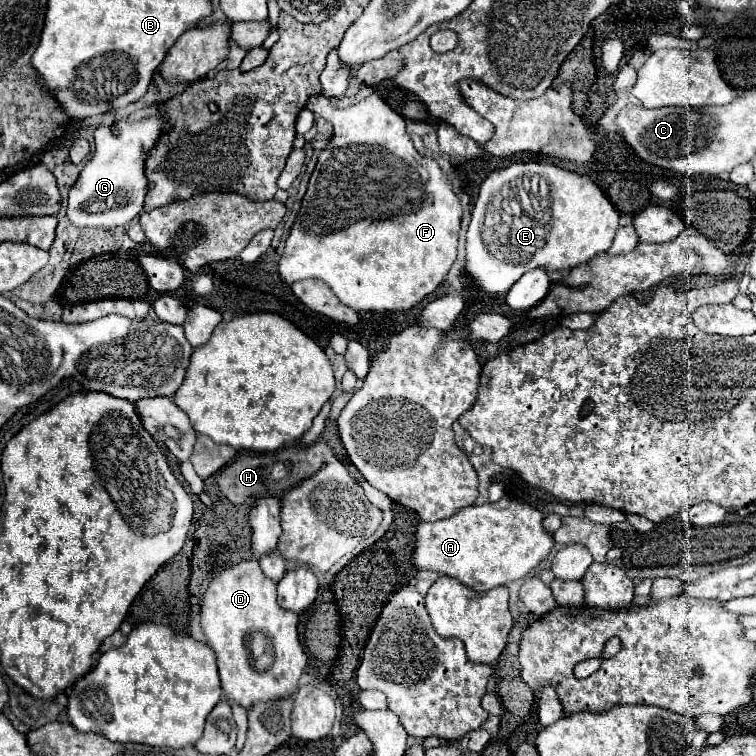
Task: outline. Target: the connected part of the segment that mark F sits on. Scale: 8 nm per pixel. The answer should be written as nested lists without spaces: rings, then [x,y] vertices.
[[[372,92],[370,96],[366,96],[356,106],[350,106],[350,108],[344,108],[344,110],[334,108],[330,104],[330,100],[324,98],[324,96],[310,96],[306,106],[314,114],[320,114],[320,116],[324,116],[326,120],[330,120],[334,124],[334,136],[332,136],[330,146],[326,150],[322,150],[322,154],[318,156],[318,164],[316,164],[316,168],[312,172],[312,178],[308,182],[308,190],[306,190],[306,196],[302,200],[302,208],[300,208],[300,212],[296,216],[296,222],[294,222],[294,226],[290,230],[290,236],[286,238],[284,254],[280,256],[280,262],[278,262],[280,276],[288,284],[294,284],[294,282],[300,282],[300,280],[306,280],[306,278],[322,280],[338,296],[340,302],[344,302],[346,306],[354,308],[356,312],[386,312],[386,310],[410,310],[410,308],[414,308],[430,292],[436,290],[436,286],[444,280],[446,272],[450,270],[452,262],[456,260],[458,230],[460,230],[460,220],[462,220],[462,208],[460,208],[458,196],[452,192],[452,186],[448,184],[448,180],[446,180],[444,172],[440,170],[440,166],[436,164],[436,160],[420,156],[414,150],[412,140],[410,140],[410,136],[406,132],[404,118],[398,112],[394,112],[380,98],[380,94]]]

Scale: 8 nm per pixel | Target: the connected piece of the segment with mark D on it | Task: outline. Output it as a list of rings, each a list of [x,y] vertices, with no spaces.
[[[258,562],[234,564],[210,582],[200,610],[200,626],[218,656],[222,690],[228,700],[252,710],[258,702],[282,700],[296,692],[308,660],[298,638],[298,616],[276,604],[276,582],[264,576]]]

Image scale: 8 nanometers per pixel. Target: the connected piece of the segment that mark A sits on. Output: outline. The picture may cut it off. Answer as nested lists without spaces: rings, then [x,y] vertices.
[[[504,496],[502,500],[494,504],[468,506],[464,510],[458,510],[458,514],[446,520],[418,524],[416,526],[416,550],[414,550],[412,562],[420,570],[436,570],[440,574],[460,580],[472,590],[486,592],[490,588],[504,586],[508,582],[530,576],[532,570],[548,556],[548,552],[554,548],[554,536],[544,528],[542,520],[544,520],[544,514],[540,510],[510,496]]]

